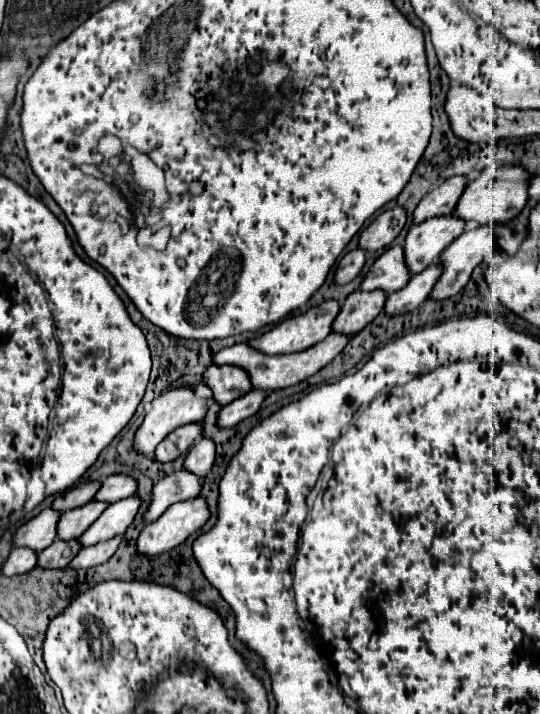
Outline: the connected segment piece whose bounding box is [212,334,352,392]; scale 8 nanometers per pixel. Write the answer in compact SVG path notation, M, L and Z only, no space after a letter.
M328 334L328 338L324 338L324 340L318 342L316 346L312 346L312 348L308 348L308 350L304 350L304 352L284 354L284 356L268 356L268 354L262 354L262 352L250 348L248 344L234 344L234 346L230 346L230 348L224 348L224 350L216 352L214 358L212 358L212 364L238 366L238 368L242 368L242 370L248 372L254 390L274 392L274 390L278 390L278 388L294 386L294 384L310 378L312 374L316 374L320 368L324 368L326 364L330 364L336 354L342 352L342 348L348 344L350 338L352 338L352 336L344 336L344 334Z

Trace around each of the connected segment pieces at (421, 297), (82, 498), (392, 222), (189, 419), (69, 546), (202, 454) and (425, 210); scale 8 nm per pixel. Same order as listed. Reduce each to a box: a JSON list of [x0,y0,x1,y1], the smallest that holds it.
[[384,264,442,316],[52,482,100,512],[358,208,406,252],[134,388,206,456],[38,540,80,568],[184,438,216,476],[412,176,468,224]]

